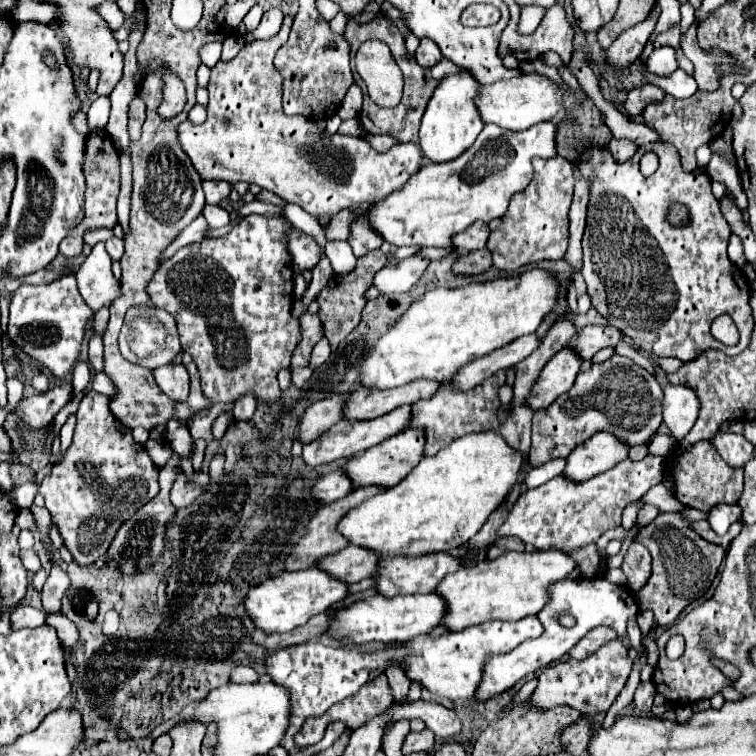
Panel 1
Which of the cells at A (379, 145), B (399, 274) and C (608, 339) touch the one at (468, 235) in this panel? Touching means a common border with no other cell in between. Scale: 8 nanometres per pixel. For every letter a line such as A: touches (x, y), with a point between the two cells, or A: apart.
A: apart
B: apart
C: apart

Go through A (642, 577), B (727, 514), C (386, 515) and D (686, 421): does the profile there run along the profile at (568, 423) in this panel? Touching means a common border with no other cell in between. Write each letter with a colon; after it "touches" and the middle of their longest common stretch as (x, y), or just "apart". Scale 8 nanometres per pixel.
A: apart
B: apart
C: touches (529, 460)
D: touches (662, 405)

